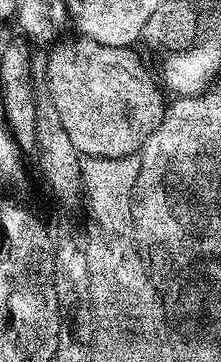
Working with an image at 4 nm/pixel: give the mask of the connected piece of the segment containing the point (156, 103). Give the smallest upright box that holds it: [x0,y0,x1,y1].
[45,39,166,159]

